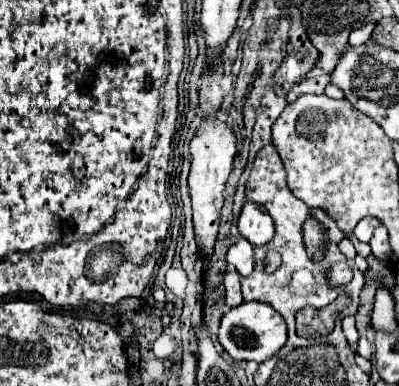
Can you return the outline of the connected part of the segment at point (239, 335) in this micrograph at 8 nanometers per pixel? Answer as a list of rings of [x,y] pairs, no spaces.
[[[243,302],[237,308],[231,308],[221,318],[221,328],[217,334],[219,344],[233,360],[253,360],[263,362],[277,354],[287,342],[287,326],[281,314],[277,314],[269,304],[261,302]]]

